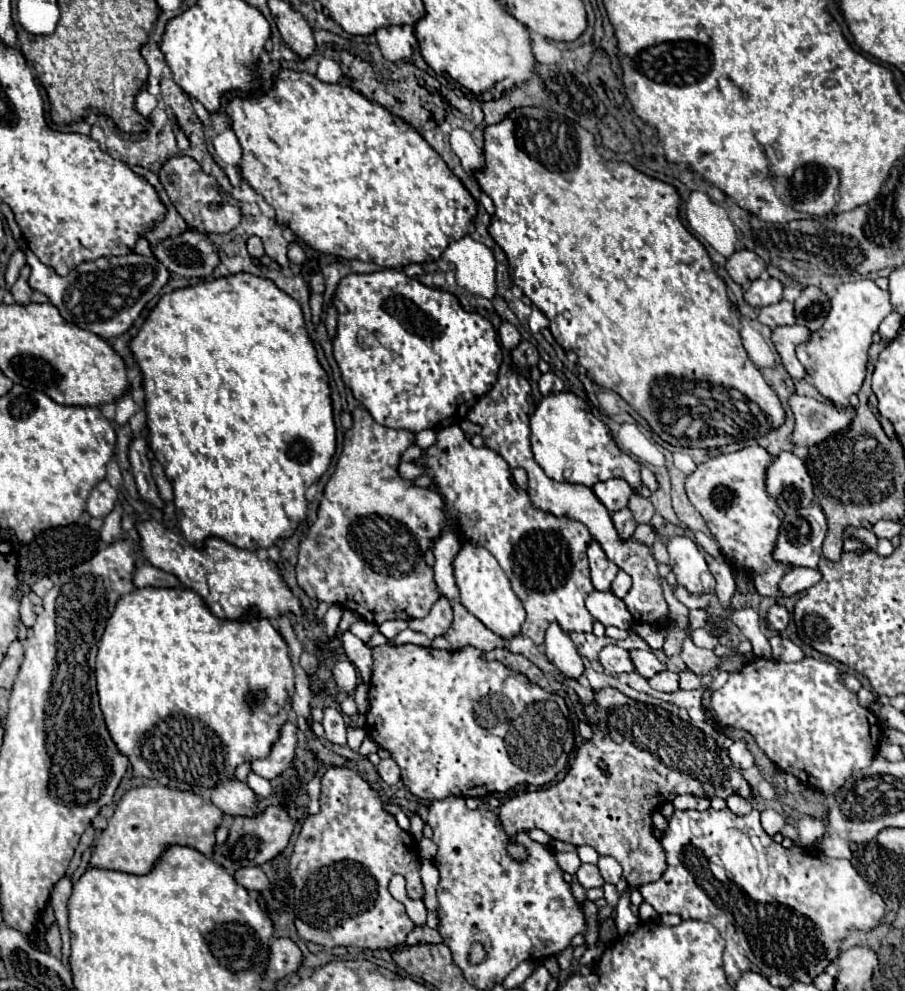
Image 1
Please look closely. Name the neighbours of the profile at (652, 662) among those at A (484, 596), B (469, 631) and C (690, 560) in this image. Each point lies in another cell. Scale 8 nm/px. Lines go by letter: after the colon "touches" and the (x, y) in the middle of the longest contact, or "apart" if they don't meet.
A: apart
B: apart
C: apart

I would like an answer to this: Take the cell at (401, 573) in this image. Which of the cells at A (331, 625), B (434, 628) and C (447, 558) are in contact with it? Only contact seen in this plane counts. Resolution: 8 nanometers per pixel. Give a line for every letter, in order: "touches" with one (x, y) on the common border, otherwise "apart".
A: touches (338, 605)
B: touches (427, 613)
C: touches (434, 581)

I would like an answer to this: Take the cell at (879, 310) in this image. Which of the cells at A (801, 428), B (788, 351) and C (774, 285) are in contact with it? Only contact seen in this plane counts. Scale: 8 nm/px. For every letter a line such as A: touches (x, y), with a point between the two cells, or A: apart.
A: touches (833, 403)
B: touches (798, 358)
C: apart

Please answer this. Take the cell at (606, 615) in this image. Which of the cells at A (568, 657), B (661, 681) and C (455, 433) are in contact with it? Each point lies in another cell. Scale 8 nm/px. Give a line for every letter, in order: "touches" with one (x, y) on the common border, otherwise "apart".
A: apart
B: apart
C: touches (586, 606)

